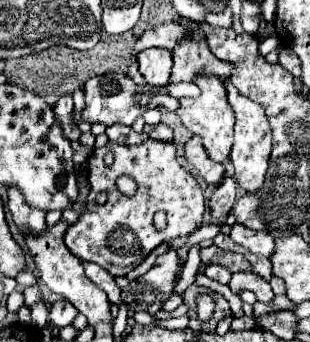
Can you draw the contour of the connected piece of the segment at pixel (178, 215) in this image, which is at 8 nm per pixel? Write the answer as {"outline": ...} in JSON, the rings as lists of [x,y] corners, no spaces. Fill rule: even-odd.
{"outline":[[[146,139],[140,145],[120,145],[108,141],[102,149],[94,149],[88,157],[88,183],[90,193],[86,199],[86,211],[78,217],[74,225],[64,233],[64,243],[72,255],[82,261],[92,261],[102,265],[110,275],[126,275],[134,267],[138,267],[152,249],[160,243],[166,243],[174,237],[184,237],[194,233],[202,225],[202,215],[206,209],[204,193],[194,179],[176,159],[174,141],[154,141]],[[112,151],[116,155],[114,165],[104,163],[104,155]],[[130,175],[138,183],[138,191],[134,197],[124,197],[116,189],[116,177]],[[96,193],[108,193],[108,203],[98,207],[94,203]],[[164,211],[168,217],[168,225],[164,231],[154,227],[154,213]]]}

